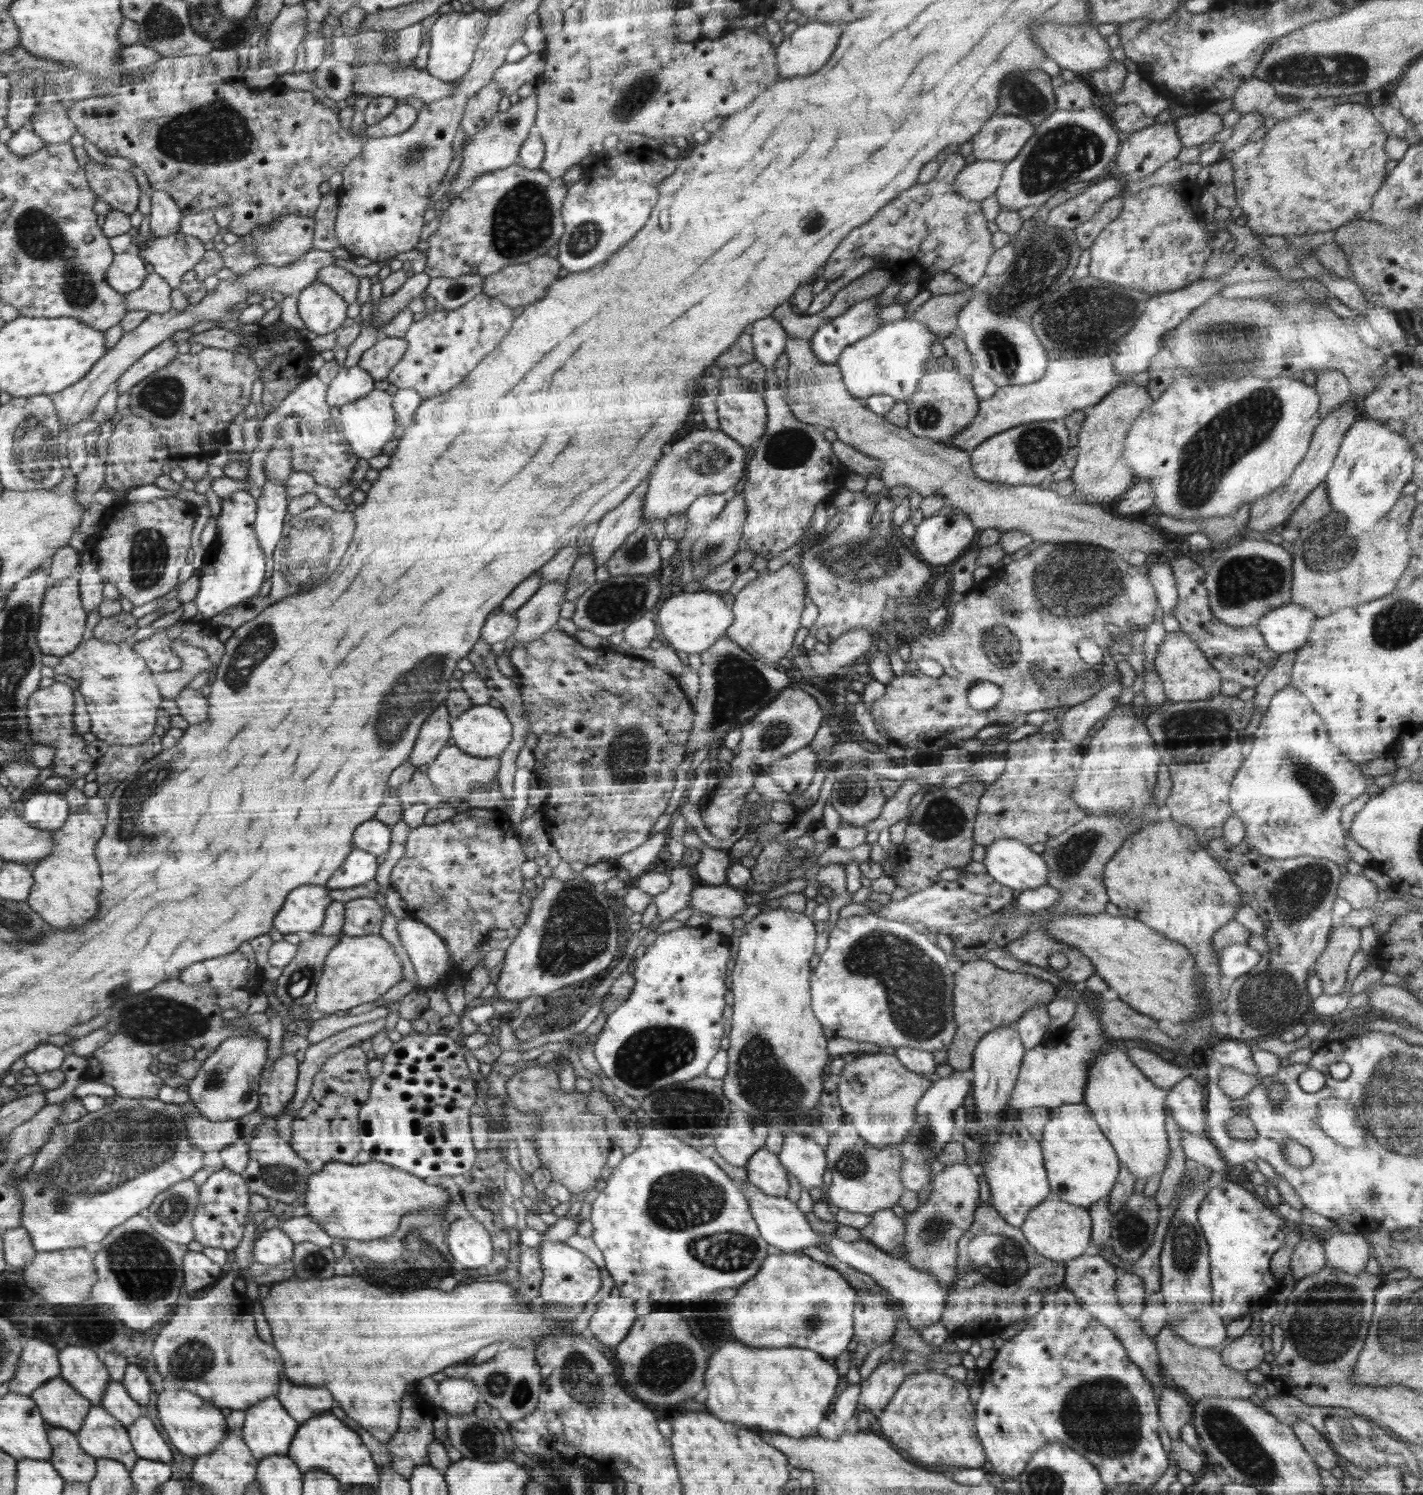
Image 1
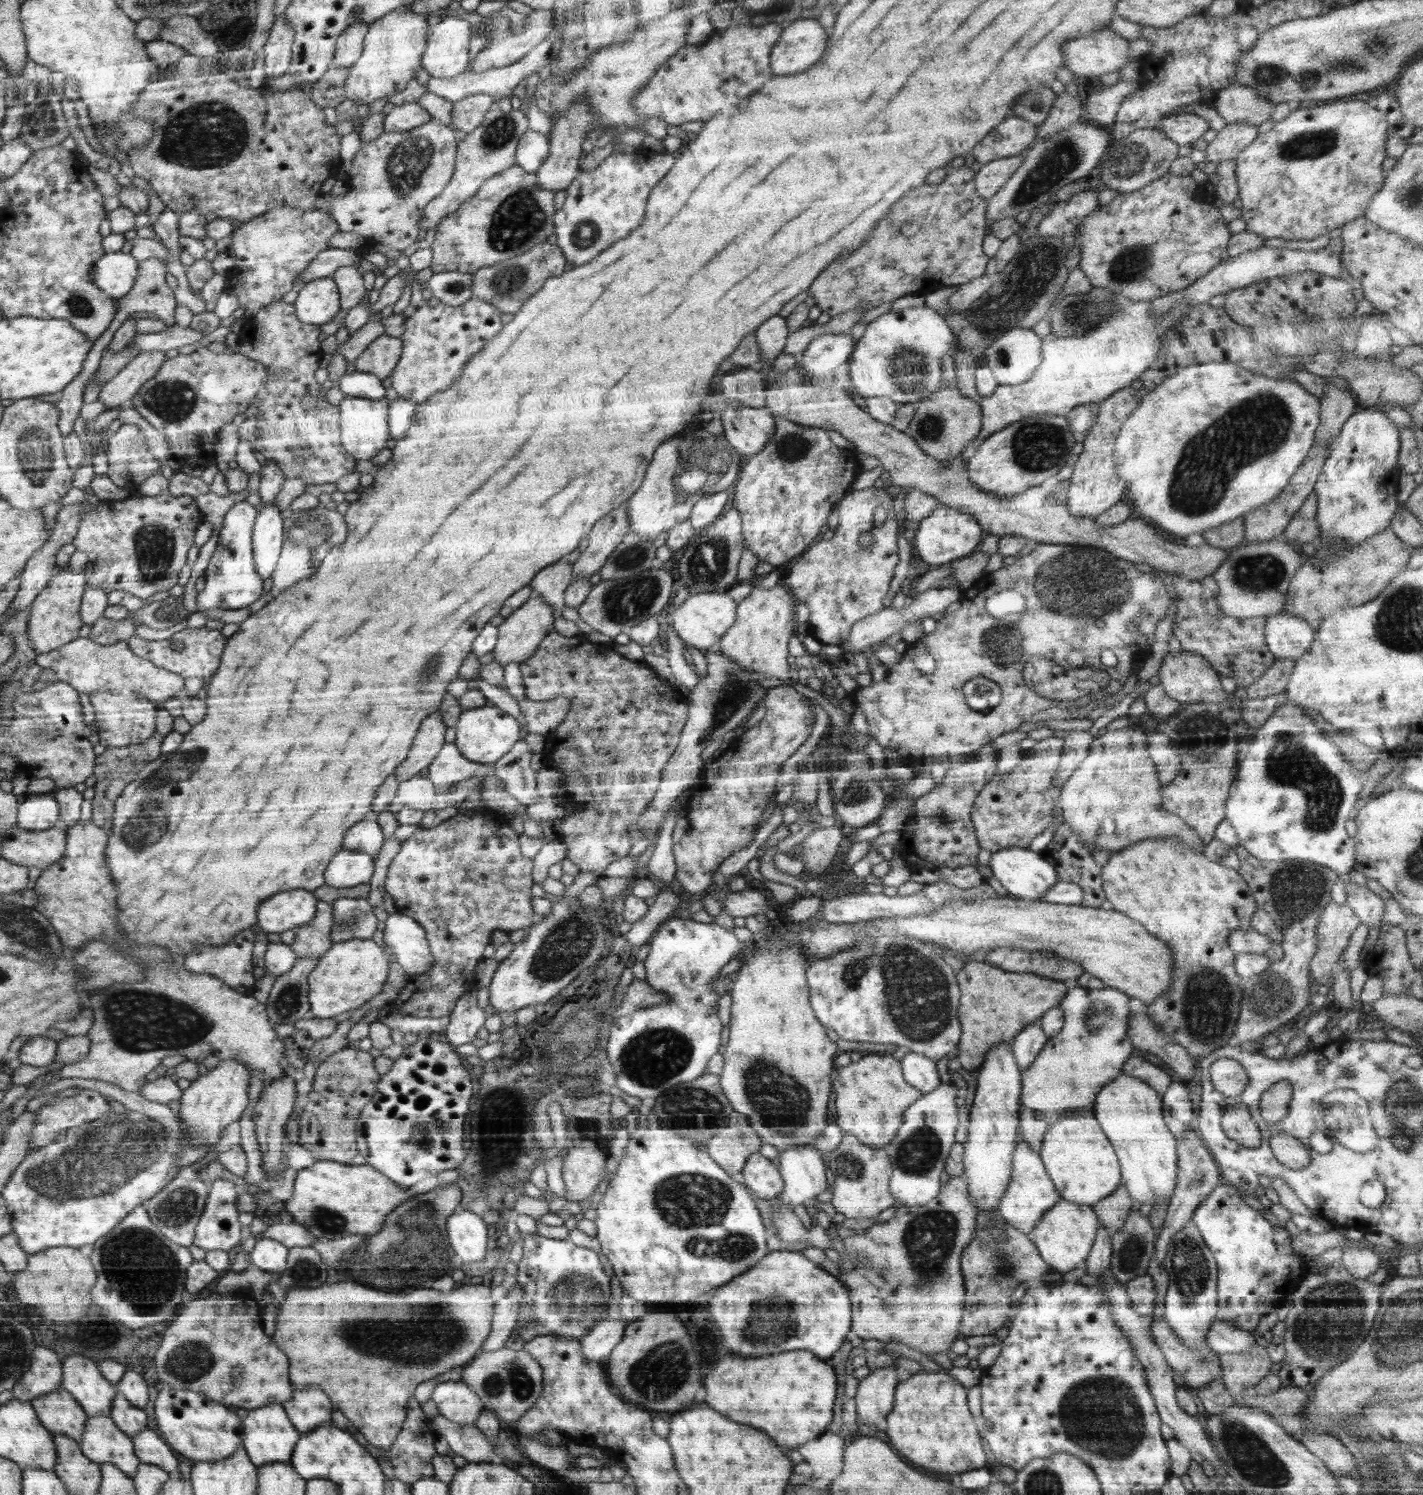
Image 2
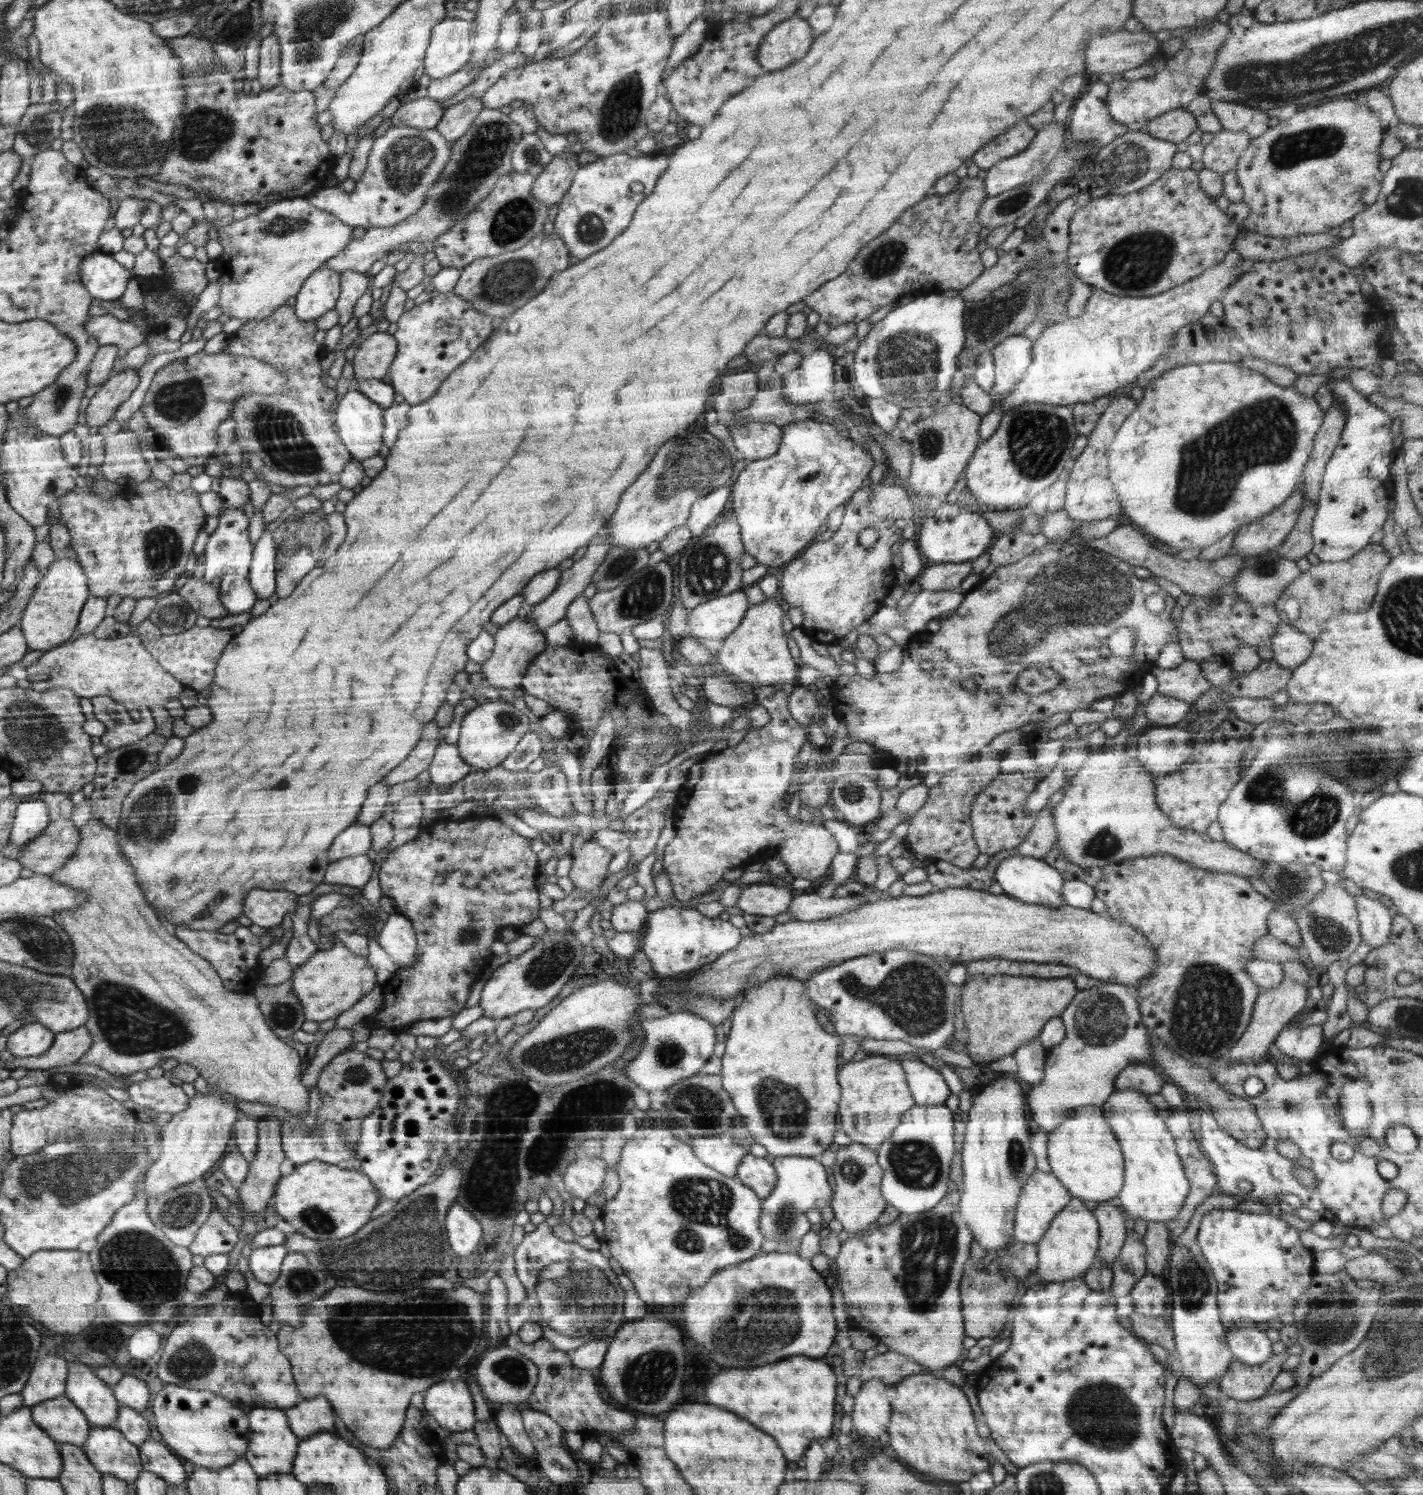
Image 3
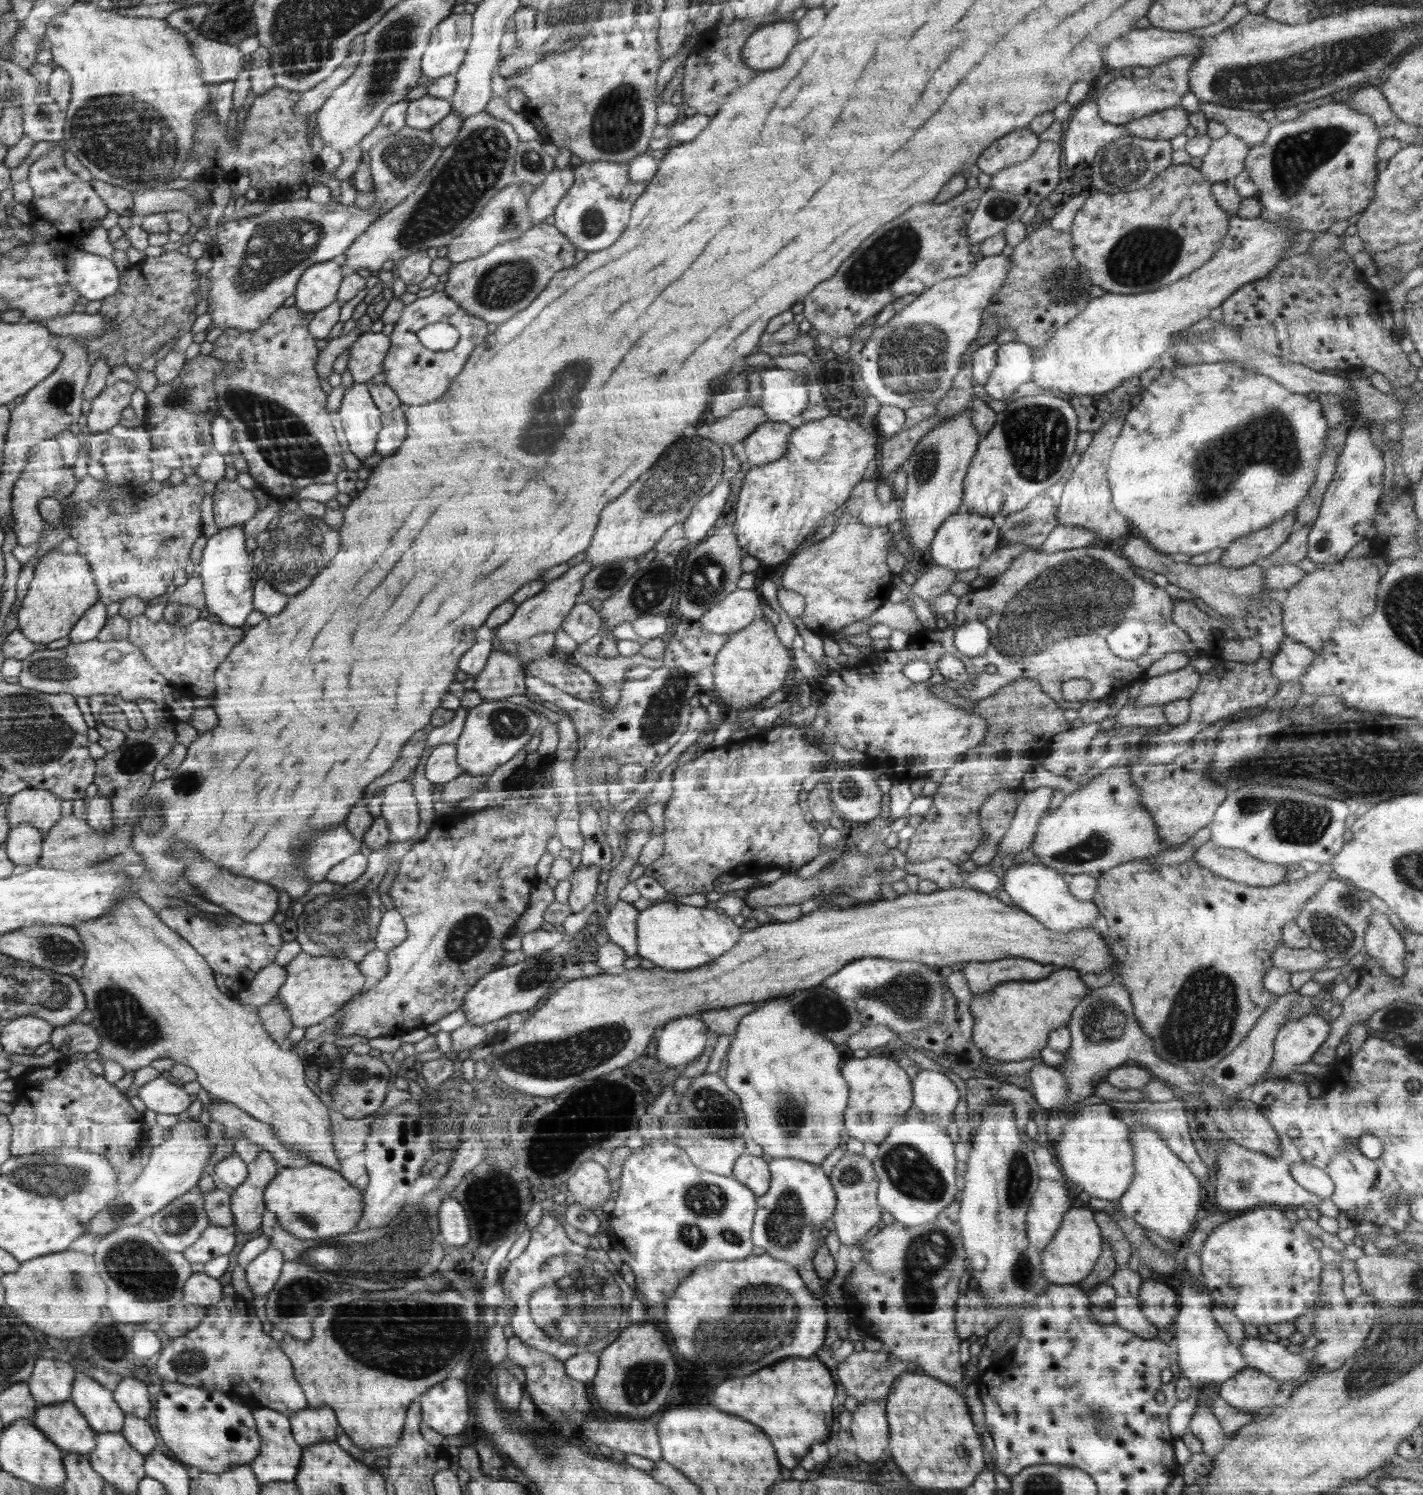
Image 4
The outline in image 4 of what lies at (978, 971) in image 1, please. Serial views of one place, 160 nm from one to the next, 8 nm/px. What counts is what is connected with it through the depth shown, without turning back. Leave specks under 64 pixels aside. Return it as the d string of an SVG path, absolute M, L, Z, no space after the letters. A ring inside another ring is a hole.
M1062 967L1054 971L1052 976L1038 980L1038 982L998 984L990 992L986 991L986 994L972 995L968 999L968 1003L974 1019L973 1043L984 1056L1002 1063L1039 1056L1040 1050L1044 1048L1044 1044L1047 1044L1048 1034L1054 1028L1066 1024L1070 1020L1070 1014L1076 1008L1076 1004L1092 990L1087 984L1084 984L1081 975L1081 971Z

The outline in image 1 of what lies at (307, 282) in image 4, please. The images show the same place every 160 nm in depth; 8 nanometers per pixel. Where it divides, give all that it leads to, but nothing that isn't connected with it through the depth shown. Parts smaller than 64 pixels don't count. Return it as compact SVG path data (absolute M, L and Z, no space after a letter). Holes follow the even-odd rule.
M313 283L297 294L298 314L308 330L327 335L346 320L346 301L324 283Z

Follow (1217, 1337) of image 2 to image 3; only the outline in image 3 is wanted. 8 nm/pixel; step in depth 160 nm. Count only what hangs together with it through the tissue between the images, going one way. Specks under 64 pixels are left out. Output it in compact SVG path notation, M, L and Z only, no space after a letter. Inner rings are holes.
M1258 1327L1227 1330L1226 1340L1234 1360L1248 1364L1248 1366L1260 1366L1273 1355L1273 1343Z

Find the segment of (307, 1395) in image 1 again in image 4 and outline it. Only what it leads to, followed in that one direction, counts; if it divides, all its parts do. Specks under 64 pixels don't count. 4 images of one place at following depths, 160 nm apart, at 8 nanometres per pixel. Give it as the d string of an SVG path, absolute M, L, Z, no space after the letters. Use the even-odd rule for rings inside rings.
M324 1406L324 1408L306 1408L308 1412L295 1412L288 1417L290 1421L290 1431L296 1443L302 1447L312 1447L316 1443L332 1442L336 1440L336 1430L338 1422L334 1416L334 1410Z

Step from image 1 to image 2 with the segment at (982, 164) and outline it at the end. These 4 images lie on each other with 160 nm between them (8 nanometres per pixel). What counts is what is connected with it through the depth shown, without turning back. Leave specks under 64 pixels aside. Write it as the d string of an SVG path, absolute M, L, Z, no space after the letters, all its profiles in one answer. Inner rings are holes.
M1023 151L1018 156L1002 158L992 163L984 164L974 176L973 183L976 193L982 199L990 199L996 192L1000 192L1004 183L1014 175L1014 172L1022 166L1026 154Z

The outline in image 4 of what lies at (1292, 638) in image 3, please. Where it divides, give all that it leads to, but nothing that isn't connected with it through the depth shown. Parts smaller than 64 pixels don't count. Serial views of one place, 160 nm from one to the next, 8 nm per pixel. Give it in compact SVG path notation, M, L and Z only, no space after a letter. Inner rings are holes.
M1286 638L1271 661L1272 676L1282 685L1299 681L1310 667L1316 652L1292 638Z

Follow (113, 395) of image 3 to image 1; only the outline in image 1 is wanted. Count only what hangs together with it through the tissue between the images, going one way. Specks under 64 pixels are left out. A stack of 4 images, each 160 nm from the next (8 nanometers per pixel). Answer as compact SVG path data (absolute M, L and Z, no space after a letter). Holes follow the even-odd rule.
M172 339L165 340L142 355L126 372L115 382L118 393L130 391L147 376L154 374L170 364L178 355L178 343Z

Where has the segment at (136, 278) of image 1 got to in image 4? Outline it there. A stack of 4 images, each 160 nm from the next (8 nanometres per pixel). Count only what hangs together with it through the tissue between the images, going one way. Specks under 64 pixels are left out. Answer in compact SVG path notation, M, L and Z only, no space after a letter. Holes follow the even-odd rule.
M78 248L64 253L70 284L80 296L90 300L102 300L114 295L118 288L116 266L105 256L84 252Z

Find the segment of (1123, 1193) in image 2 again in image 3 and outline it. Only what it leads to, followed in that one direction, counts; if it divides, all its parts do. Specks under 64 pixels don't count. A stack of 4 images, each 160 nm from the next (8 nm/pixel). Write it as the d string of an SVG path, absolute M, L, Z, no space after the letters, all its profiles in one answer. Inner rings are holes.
M1117 1198L1099 1202L1094 1210L1099 1225L1099 1249L1097 1258L1109 1267L1118 1256L1126 1240L1125 1218Z

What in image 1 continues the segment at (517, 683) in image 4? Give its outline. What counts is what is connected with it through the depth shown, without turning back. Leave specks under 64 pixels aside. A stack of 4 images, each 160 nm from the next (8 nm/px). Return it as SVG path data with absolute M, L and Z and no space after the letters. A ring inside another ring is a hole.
M566 582L542 584L535 595L527 600L527 604L514 613L518 627L512 635L513 648L532 642L538 636L556 628L560 608L565 603L566 589Z

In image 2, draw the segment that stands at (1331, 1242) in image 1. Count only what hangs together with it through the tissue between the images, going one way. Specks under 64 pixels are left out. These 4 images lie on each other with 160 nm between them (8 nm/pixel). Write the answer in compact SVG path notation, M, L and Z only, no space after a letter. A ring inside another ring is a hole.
M1344 1247L1340 1263L1354 1278L1366 1279L1370 1274L1374 1274L1380 1266L1378 1249Z

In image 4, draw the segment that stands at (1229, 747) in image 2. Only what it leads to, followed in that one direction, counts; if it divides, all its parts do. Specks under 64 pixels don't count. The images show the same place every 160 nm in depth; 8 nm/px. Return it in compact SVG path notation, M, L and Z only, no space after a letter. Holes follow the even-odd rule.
M1199 740L1193 742L1187 752L1168 764L1153 765L1141 762L1130 766L1132 780L1140 791L1143 805L1155 820L1161 841L1176 846L1187 842L1201 828L1209 826L1216 809L1227 797L1228 792L1208 778L1212 749L1214 741Z

